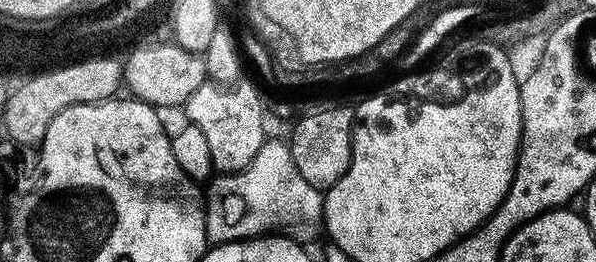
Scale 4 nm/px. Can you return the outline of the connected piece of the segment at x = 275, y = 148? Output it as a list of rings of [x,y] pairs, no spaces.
[[[267,140],[266,145],[256,156],[255,162],[247,170],[226,176],[218,175],[209,182],[210,194],[205,194],[206,239],[211,246],[234,245],[238,241],[252,241],[260,237],[277,235],[289,237],[309,245],[325,230],[326,204],[325,194],[312,187],[304,175],[300,175],[300,167],[296,167],[296,159],[292,155],[289,144],[285,140]]]

